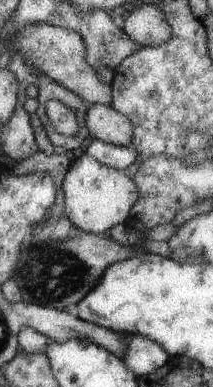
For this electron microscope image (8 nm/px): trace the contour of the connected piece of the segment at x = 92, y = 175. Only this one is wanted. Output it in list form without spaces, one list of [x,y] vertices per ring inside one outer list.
[[[87,154],[71,161],[62,181],[62,190],[65,196],[65,213],[72,225],[79,231],[104,235],[111,227],[125,223],[135,201],[140,199],[140,195],[137,195],[138,187],[135,187],[135,183],[125,172],[115,171],[115,168],[103,165],[103,162]]]

